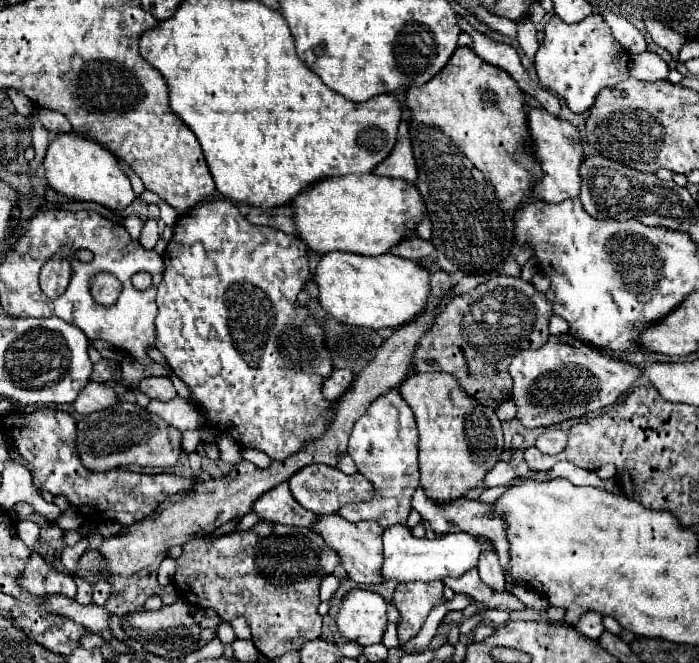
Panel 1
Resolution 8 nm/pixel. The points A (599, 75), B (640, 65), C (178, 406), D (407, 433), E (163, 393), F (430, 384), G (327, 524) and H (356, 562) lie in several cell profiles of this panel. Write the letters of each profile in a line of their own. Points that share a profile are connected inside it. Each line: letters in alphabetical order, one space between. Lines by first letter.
A
B
C
D
E
F
G H

